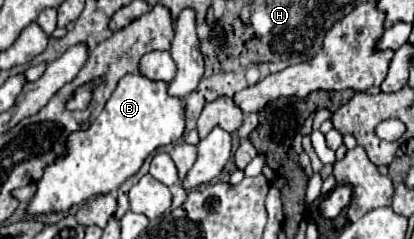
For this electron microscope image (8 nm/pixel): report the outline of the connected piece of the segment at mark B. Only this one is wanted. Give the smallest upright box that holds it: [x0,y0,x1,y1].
[25,73,183,217]

